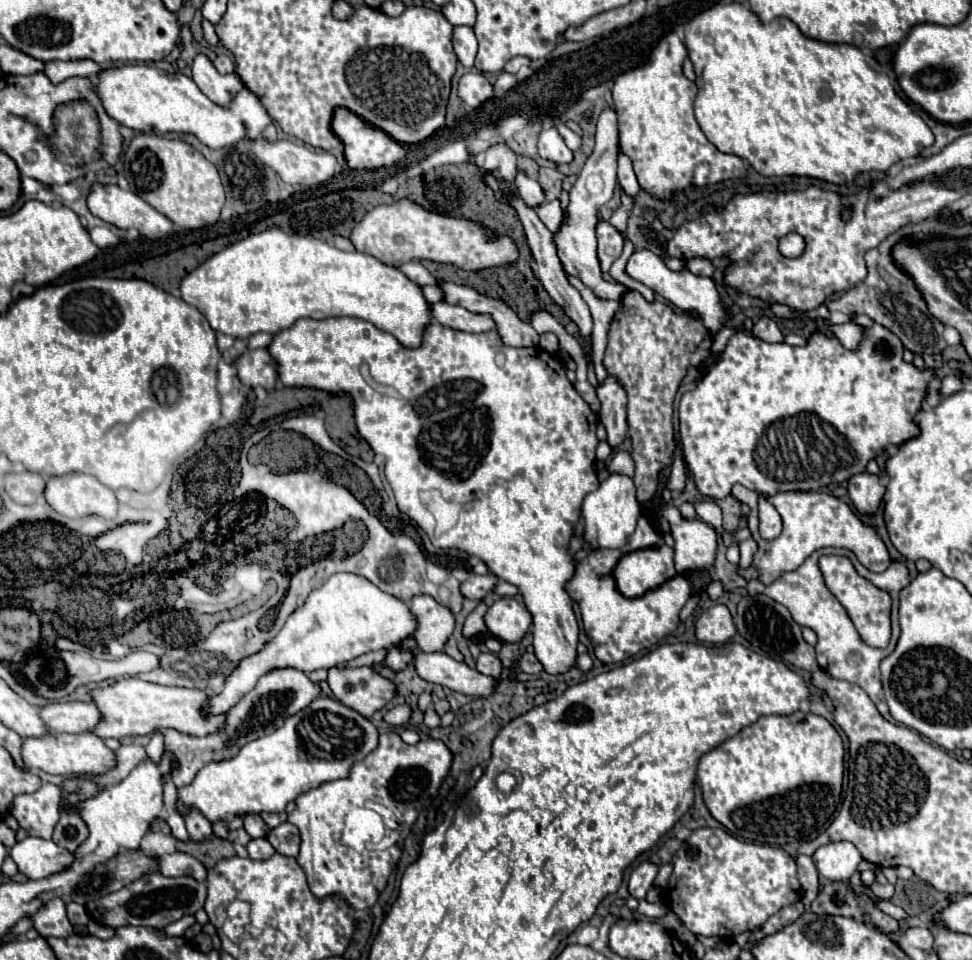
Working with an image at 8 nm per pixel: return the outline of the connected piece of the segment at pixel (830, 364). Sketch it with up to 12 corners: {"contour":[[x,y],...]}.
{"contour":[[743,332],[683,394],[709,498],[819,490],[919,436],[933,368]]}

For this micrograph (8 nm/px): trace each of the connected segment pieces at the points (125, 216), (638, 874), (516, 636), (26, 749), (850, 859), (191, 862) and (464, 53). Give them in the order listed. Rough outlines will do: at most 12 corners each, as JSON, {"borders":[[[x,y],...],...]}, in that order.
{"borders":[[[93,184],[87,206],[101,220],[147,238],[173,234],[169,218],[131,190]],[[641,862],[629,878],[629,892],[645,898],[659,870],[653,862]],[[515,598],[487,610],[487,630],[503,642],[519,642],[531,612]],[[93,732],[23,738],[25,766],[97,776],[115,754]],[[831,842],[813,854],[819,874],[847,882],[861,860],[851,842]],[[165,854],[159,872],[165,876],[207,878],[207,868],[191,854]],[[471,26],[453,28],[459,62],[473,68],[477,38]]]}

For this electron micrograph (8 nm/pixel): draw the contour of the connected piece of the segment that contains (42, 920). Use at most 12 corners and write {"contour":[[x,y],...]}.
{"contour":[[53,898],[33,916],[43,938],[73,934],[65,902]]}

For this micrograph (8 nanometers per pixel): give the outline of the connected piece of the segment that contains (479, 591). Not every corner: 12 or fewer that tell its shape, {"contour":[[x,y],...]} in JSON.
{"contour":[[469,574],[461,582],[461,594],[471,600],[483,600],[497,576]]}

